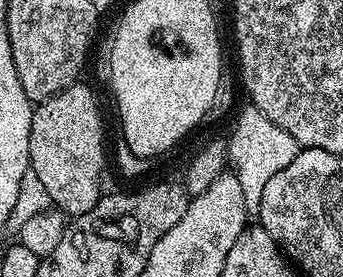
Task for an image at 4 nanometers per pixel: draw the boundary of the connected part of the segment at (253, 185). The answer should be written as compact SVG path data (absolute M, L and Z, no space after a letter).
M252 103L246 104L246 109L237 117L233 138L228 138L227 157L236 172L239 183L243 183L245 201L250 210L260 210L261 192L267 179L291 167L291 161L295 159L298 152L298 143L290 133L283 131L279 123L271 123L271 119L267 119L267 115L263 115L263 111L259 111Z

